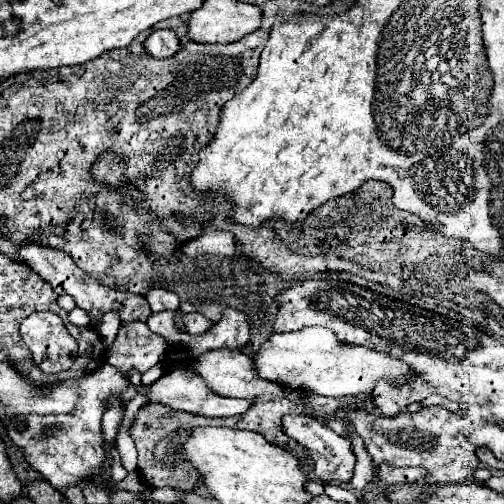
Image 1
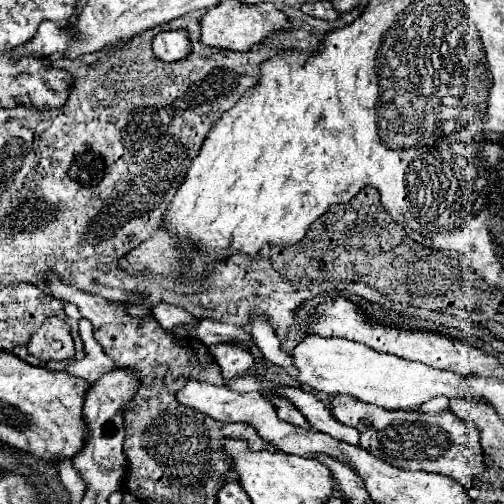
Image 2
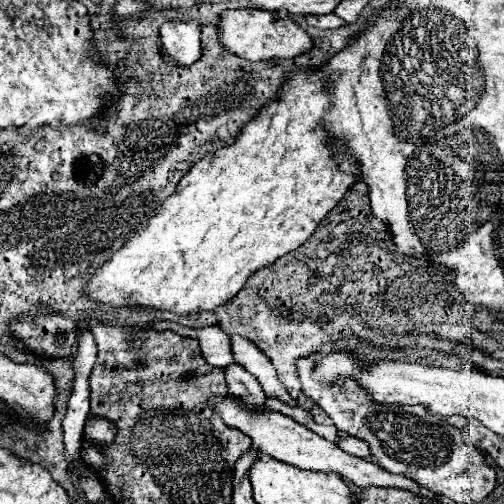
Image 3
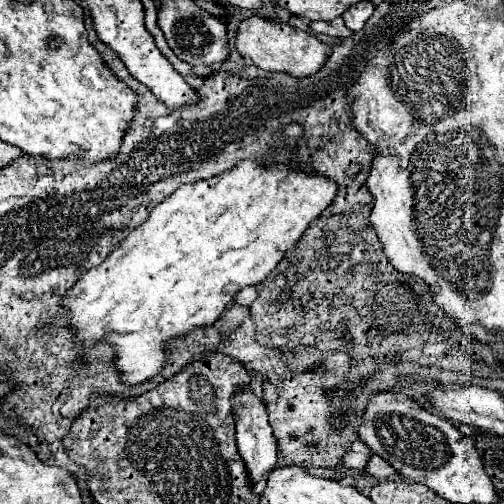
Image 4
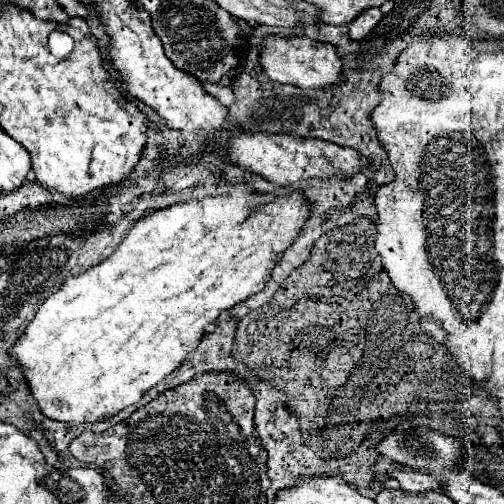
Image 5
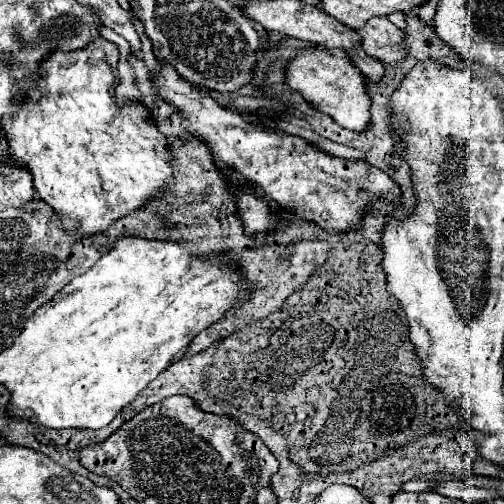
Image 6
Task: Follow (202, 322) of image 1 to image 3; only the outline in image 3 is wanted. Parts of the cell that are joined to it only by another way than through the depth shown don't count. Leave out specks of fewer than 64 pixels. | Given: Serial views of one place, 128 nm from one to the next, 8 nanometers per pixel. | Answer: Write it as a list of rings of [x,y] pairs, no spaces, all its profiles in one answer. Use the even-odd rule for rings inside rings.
[[[230,336],[230,344],[232,344],[234,358],[250,374],[256,376],[256,380],[260,382],[266,398],[278,398],[286,406],[292,406],[292,408],[298,406],[292,400],[292,396],[288,396],[284,384],[280,384],[280,378],[276,376],[276,370],[272,368],[272,362],[268,360],[268,356],[264,356],[264,352],[260,352],[260,348],[256,348],[256,344],[252,344],[250,340],[244,340],[242,336]]]

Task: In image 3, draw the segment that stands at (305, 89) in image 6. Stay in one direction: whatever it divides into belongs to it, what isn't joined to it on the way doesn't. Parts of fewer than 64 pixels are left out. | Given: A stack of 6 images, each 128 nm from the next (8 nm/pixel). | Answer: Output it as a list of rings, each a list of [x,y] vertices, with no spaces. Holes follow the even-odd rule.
[[[236,8],[224,10],[218,18],[218,40],[228,52],[246,60],[266,60],[266,58],[294,58],[312,48],[310,36],[296,26],[290,16],[276,10],[256,10],[256,8]]]

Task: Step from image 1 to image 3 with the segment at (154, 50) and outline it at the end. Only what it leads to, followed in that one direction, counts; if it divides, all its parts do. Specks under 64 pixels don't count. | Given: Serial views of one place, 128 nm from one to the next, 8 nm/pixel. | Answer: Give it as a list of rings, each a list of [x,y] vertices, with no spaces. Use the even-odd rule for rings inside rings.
[[[166,22],[160,28],[162,54],[178,66],[192,66],[202,52],[198,22]]]

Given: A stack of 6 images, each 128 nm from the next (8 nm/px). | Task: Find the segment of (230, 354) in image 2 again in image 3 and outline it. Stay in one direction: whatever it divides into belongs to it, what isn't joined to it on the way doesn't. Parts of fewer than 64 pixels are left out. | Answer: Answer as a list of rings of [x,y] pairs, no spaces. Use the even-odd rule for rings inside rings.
[[[228,364],[224,366],[228,394],[240,398],[248,408],[262,408],[264,406],[264,392],[258,380],[242,366],[242,364]]]

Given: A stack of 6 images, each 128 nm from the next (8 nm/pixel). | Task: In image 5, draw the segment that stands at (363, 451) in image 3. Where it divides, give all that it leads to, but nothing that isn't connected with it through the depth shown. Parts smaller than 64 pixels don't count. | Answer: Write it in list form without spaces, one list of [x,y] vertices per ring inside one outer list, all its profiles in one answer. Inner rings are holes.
[[[394,470],[390,472],[392,478],[398,480],[398,484],[408,492],[428,492],[428,490],[440,490],[440,482],[432,476],[414,472],[414,470]]]

